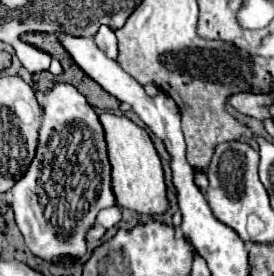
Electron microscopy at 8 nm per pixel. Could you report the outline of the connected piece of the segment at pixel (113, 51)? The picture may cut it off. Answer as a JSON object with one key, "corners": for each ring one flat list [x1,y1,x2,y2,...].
{"corners":[[102,25,98,35,94,37,94,43,110,57,110,59,116,59,118,57,118,43,116,43,116,35,114,31,110,31,110,27]]}

